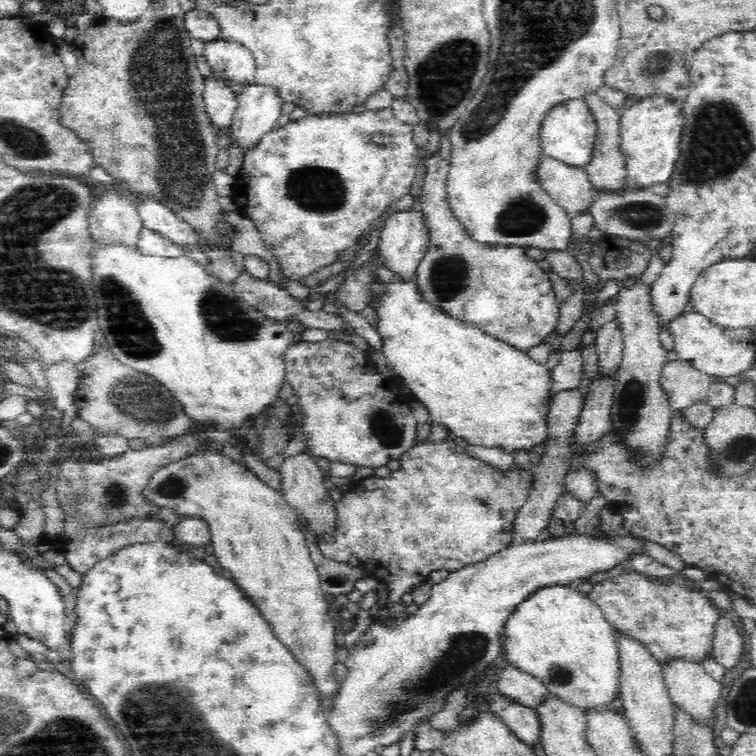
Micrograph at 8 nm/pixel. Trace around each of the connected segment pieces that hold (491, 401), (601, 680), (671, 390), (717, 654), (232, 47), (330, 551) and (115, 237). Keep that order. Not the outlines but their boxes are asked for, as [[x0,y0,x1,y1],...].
[[376,281,554,454],[503,586,622,716],[659,359,714,412],[711,614,744,669],[204,38,256,87],[318,438,531,604],[89,191,143,247]]

